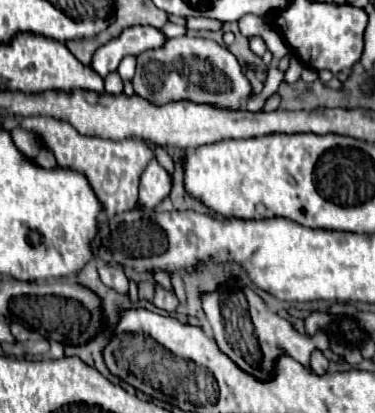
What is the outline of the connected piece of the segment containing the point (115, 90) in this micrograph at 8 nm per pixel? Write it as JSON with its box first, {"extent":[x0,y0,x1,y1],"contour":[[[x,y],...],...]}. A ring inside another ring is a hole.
{"extent":[104,72,124,96],"contour":[[[112,72],[112,74],[104,80],[104,84],[106,84],[106,92],[108,92],[108,94],[114,94],[114,96],[122,94],[122,90],[124,90],[124,84],[122,84],[118,72]]]}

